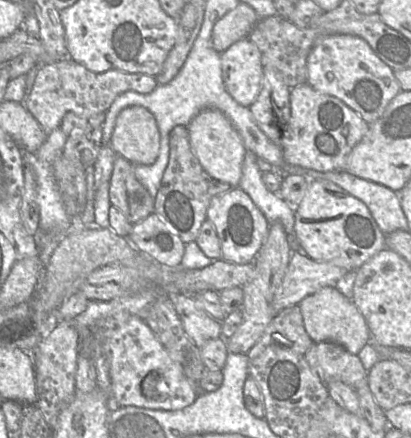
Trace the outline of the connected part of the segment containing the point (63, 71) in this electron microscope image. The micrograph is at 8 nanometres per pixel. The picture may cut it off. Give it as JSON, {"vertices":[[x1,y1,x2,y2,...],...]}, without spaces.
{"vertices":[[70,57,39,65,33,88,22,103,46,134,58,128,68,112,81,116,105,113,121,93,135,91,147,94,159,85,155,77,142,73,126,73,120,70,93,72]]}

